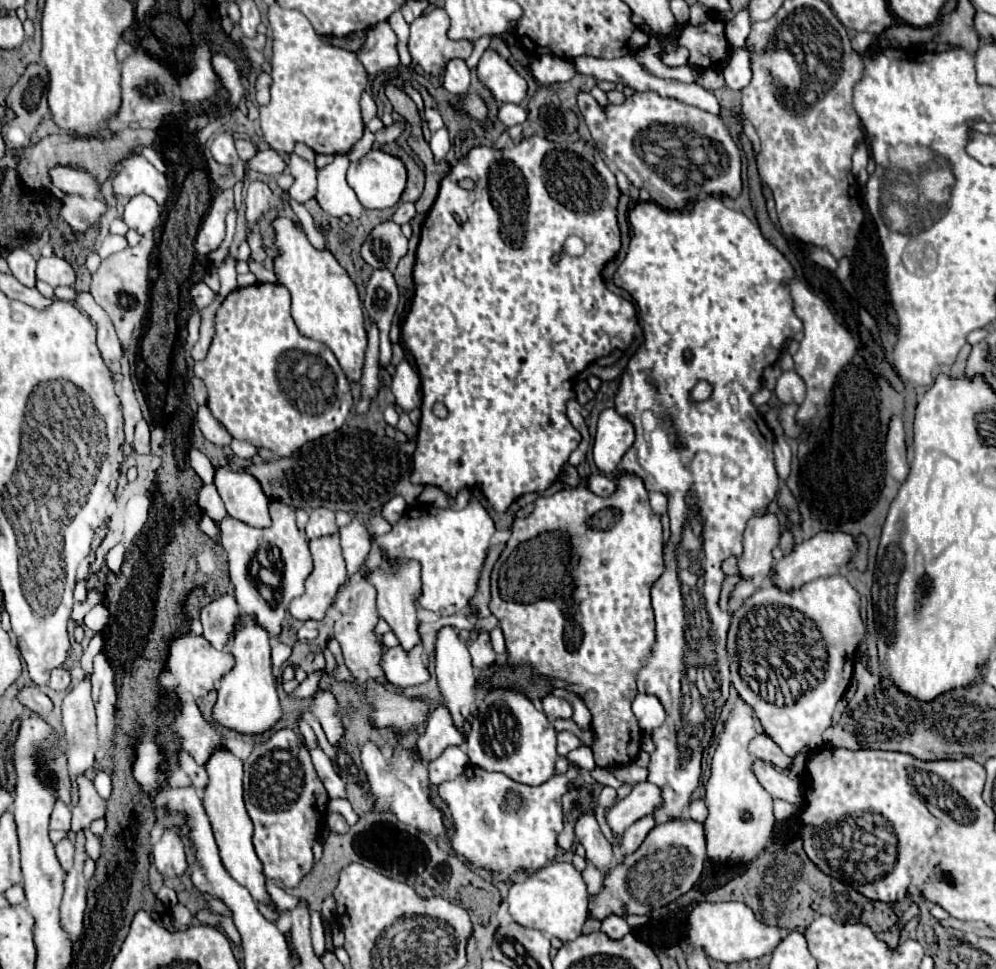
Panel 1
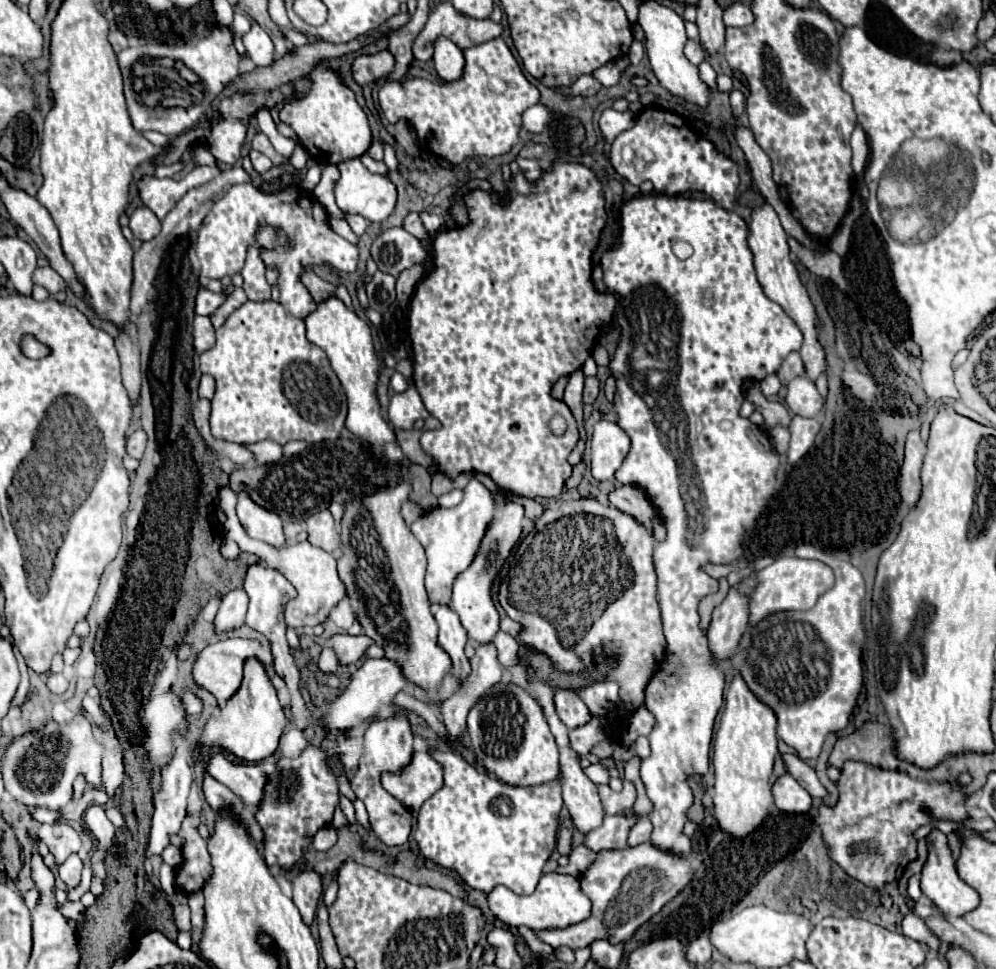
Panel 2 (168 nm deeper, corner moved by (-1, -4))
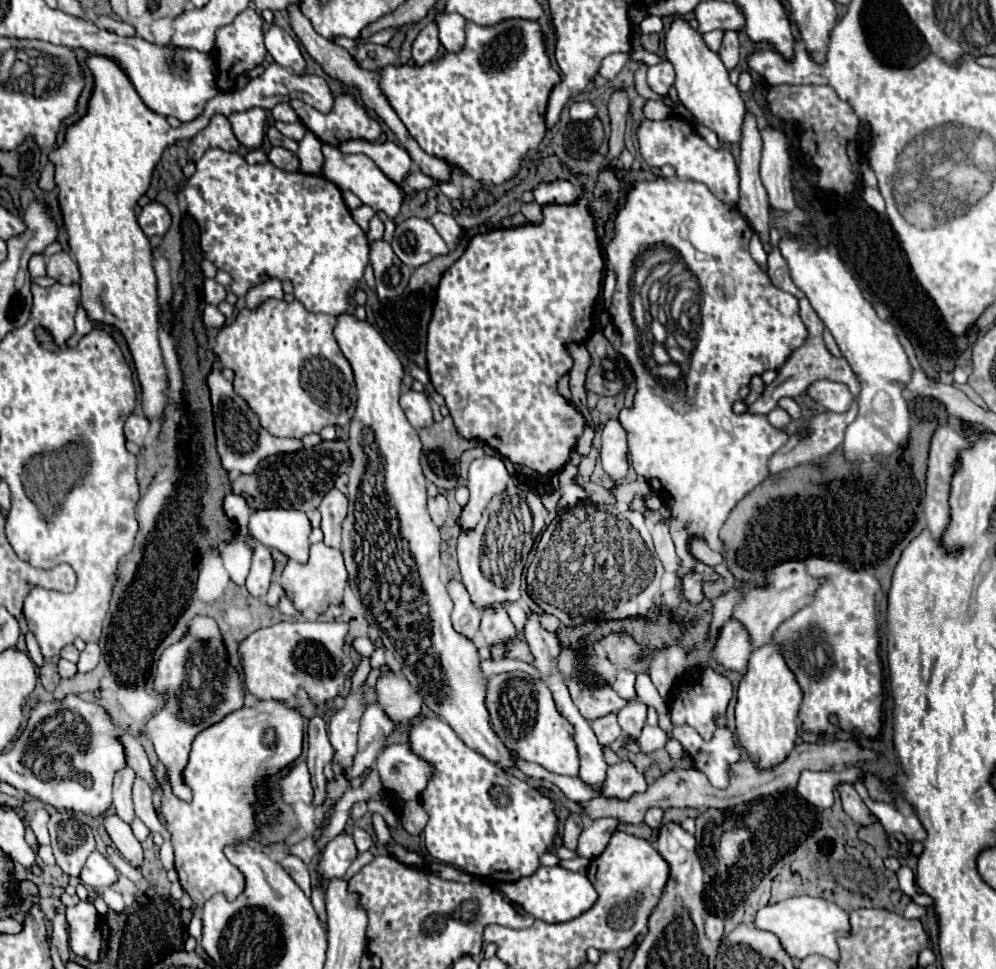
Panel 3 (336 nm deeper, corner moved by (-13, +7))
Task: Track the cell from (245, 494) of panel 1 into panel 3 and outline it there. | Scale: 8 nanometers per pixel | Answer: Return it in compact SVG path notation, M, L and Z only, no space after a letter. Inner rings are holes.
M262 510L250 516L250 530L266 548L276 548L288 558L304 564L310 550L310 520L300 510Z

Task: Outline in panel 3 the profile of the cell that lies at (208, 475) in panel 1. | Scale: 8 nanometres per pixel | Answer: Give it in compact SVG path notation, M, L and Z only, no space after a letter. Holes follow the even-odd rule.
M324 542L312 544L310 560L306 564L288 560L288 564L280 576L280 584L286 592L286 596L290 598L290 602L294 604L294 608L300 612L312 610L316 614L324 614L328 610L328 606L342 602L342 592L344 592L346 580L348 580L348 572L344 568L342 552L328 548Z

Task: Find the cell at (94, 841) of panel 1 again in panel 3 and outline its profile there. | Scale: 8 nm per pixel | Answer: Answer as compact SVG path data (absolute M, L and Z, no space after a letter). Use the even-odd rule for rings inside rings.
M106 888L106 892L102 892L102 898L104 898L104 902L108 904L108 908L112 910L112 912L116 912L116 914L120 914L120 912L124 912L124 900L122 900L122 896L118 894L118 892L114 892L112 888Z

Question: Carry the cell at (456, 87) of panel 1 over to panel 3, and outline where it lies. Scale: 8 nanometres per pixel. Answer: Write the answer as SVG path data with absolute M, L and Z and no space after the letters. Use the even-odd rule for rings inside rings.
M438 12L436 18L434 18L434 22L438 24L440 42L444 44L444 48L448 52L458 52L462 48L462 44L464 44L464 38L466 38L464 36L466 20L460 14L456 14L456 12L452 12L452 14Z

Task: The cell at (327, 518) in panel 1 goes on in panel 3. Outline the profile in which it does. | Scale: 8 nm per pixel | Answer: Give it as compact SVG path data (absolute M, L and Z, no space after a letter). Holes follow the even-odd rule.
M332 488L322 498L318 510L322 514L324 544L330 548L340 548L340 524L348 512L348 498L338 488Z

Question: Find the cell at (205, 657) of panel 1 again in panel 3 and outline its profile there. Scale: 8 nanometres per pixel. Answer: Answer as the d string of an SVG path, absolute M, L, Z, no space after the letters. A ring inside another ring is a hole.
M280 622L250 634L240 646L240 656L246 674L244 684L248 692L252 692L260 700L278 700L284 704L290 704L298 696L298 690L304 690L314 706L322 706L328 700L334 700L344 690L346 678L354 670L354 662L350 654L344 650L346 636L346 622Z

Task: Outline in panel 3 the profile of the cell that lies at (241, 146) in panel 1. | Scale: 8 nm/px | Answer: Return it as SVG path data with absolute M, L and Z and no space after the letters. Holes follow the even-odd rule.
M272 148L272 152L268 154L268 160L274 166L278 166L278 168L282 168L286 172L298 172L300 170L298 156L294 152L290 152L290 150L284 150L284 148Z

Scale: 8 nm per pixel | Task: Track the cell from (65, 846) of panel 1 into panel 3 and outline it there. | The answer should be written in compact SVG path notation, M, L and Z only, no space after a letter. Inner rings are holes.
M94 850L94 852L88 856L86 866L82 868L80 880L82 880L82 884L86 884L86 886L92 886L92 888L96 888L96 890L102 890L102 888L108 888L108 886L116 884L118 874L116 874L114 866L104 858L104 854L100 854L98 850Z

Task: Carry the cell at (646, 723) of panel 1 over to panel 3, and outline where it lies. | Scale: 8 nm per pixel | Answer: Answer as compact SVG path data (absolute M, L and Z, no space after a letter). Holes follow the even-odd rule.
M630 700L624 708L620 708L616 712L616 716L618 716L620 728L626 734L630 734L632 738L638 738L640 732L642 732L642 726L646 722L646 704L636 702L636 700Z

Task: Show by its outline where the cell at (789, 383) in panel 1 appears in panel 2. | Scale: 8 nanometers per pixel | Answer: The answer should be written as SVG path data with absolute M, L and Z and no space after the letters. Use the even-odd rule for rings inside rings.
M796 377L786 385L788 393L784 397L784 403L790 411L802 417L818 417L822 411L822 397L816 391L816 385L808 381L806 377Z

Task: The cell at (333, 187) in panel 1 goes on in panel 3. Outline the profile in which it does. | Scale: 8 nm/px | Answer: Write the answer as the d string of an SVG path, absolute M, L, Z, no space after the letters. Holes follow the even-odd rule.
M374 216L374 218L370 220L368 238L370 238L370 240L380 240L382 236L384 236L384 222L382 222L378 216Z

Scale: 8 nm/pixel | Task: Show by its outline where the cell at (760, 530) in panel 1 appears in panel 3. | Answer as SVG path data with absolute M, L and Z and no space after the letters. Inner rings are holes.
M730 618L728 624L718 634L712 656L722 668L744 674L750 652L752 652L752 644L750 644L750 638L746 636L746 630L742 628L742 624Z

